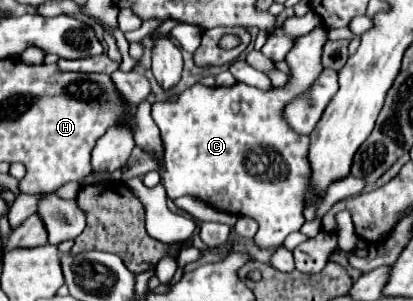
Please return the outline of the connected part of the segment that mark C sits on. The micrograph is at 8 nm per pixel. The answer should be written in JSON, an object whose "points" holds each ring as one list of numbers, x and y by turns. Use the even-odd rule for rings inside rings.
{"points":[[324,26,298,38,286,56,292,76,284,88,264,92,242,82,232,88,194,84,176,100,154,102,152,118,160,128,164,148,162,162,158,164,152,154,136,146,122,170,122,180,158,172,170,200,194,196,218,210,252,216,260,224,256,244,262,248,280,246,290,232,300,230,304,224,302,210,306,200,320,202,310,190,310,166,306,158,308,136,296,134,286,124,284,108,286,102,308,92,324,70,320,64,324,44]]}

